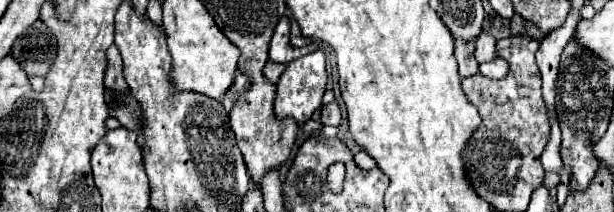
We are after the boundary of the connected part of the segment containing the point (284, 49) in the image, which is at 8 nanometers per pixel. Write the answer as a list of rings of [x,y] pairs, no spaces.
[[[282,17],[274,35],[272,35],[272,41],[270,41],[270,61],[290,63],[302,55],[316,51],[320,48],[320,43],[321,41],[316,40],[305,47],[292,47],[292,43],[290,43],[290,19]]]

